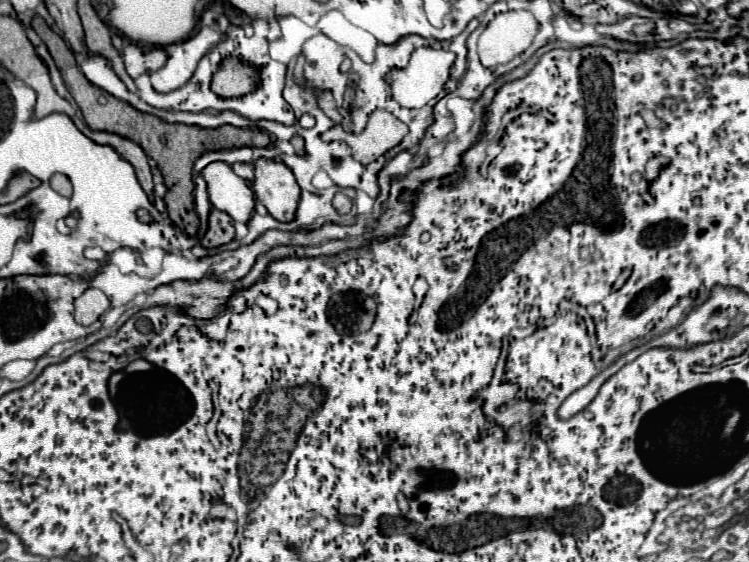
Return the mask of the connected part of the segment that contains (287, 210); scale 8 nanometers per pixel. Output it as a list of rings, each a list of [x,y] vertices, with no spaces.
[[[259,158],[253,164],[255,178],[251,188],[257,200],[269,210],[269,214],[279,222],[291,222],[295,218],[295,208],[299,202],[299,186],[293,172],[283,164],[267,158]]]

